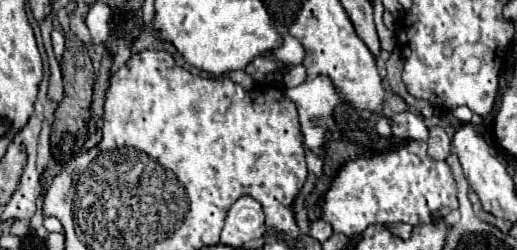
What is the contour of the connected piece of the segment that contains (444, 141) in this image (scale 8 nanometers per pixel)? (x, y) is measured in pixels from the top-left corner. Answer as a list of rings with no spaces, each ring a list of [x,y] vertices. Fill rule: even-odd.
[[[431,127],[429,129],[427,145],[429,145],[429,157],[433,157],[435,161],[439,161],[439,159],[443,161],[451,153],[451,139],[443,127]]]

